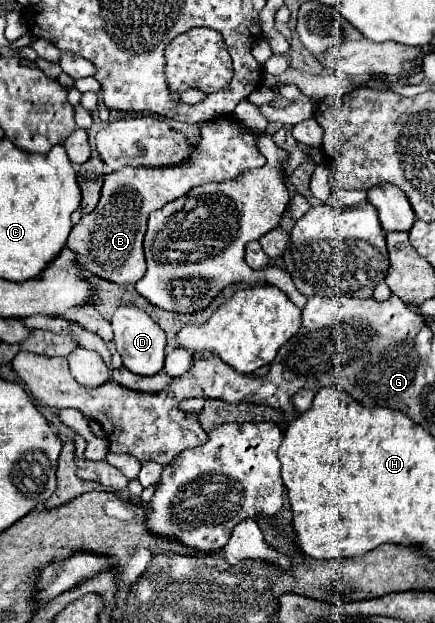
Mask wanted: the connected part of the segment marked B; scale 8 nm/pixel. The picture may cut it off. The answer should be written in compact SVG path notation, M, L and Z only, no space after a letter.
M217 118L203 122L201 126L201 142L197 144L189 162L171 168L125 166L105 176L101 200L91 214L83 216L73 226L67 240L67 248L75 252L75 262L79 260L81 268L115 284L135 284L147 270L143 236L147 230L149 212L163 208L167 202L179 198L195 186L205 182L223 182L265 164L265 156L259 154L255 146L255 134L241 128L237 122Z

